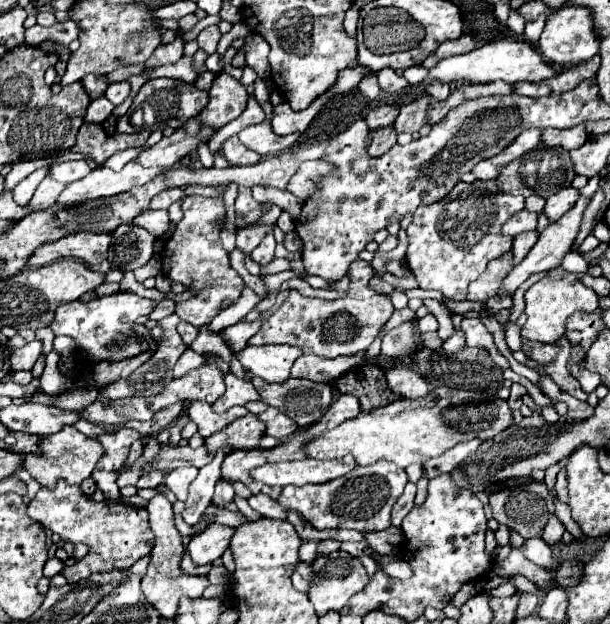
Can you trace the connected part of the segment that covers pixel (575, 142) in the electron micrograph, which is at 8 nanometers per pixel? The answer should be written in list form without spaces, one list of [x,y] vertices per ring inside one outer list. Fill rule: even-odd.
[[[584,125],[570,127],[570,129],[544,129],[544,135],[542,135],[542,143],[550,147],[564,147],[566,151],[582,147],[586,139],[588,139],[588,133]]]

